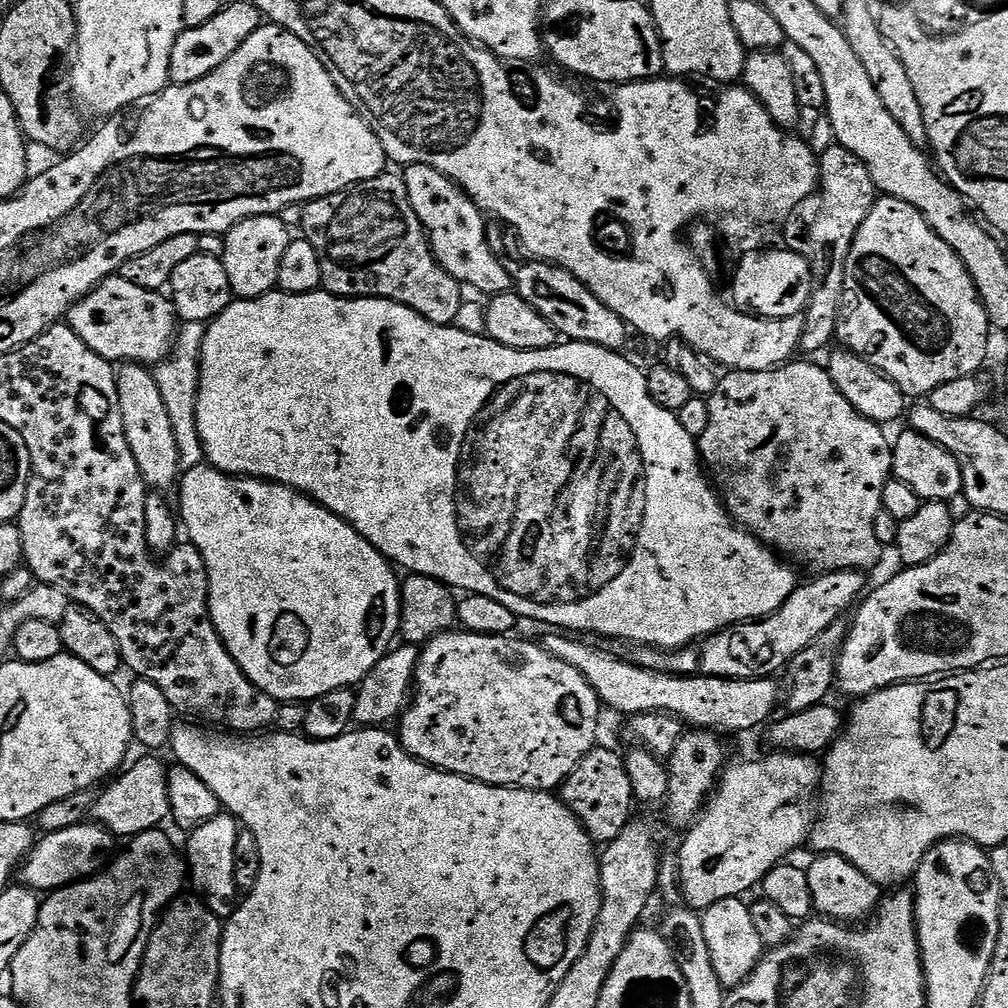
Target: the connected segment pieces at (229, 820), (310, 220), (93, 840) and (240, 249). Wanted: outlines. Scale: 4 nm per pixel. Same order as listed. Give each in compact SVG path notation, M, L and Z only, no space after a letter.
M221 814L195 828L187 837L186 868L190 873L190 884L197 888L193 889L199 893L209 910L221 918L231 916L238 907L238 889L234 878L234 846L238 846L240 831L242 828L235 816Z
M403 175L370 178L364 184L308 201L302 236L318 250L323 291L341 298L393 300L430 322L455 325L465 293L436 261L428 245L428 233L414 214L414 206L410 206Z
M85 822L70 826L70 830L41 835L18 869L19 883L37 894L51 894L60 888L79 884L81 880L91 880L112 863L118 852L116 844L117 837L95 822Z
M279 215L251 216L223 233L222 259L230 277L233 297L254 300L277 287L278 266L282 266L282 254L286 254L289 239L290 229L280 221Z

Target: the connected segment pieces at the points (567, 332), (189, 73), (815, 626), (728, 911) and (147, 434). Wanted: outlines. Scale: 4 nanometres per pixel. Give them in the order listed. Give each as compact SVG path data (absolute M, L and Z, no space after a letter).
M535 258L527 262L529 264L520 268L518 261L507 261L506 267L512 275L514 290L530 306L534 306L534 310L538 310L538 314L542 314L542 318L546 318L546 322L550 322L550 326L554 326L565 341L602 346L611 352L625 351L630 329L622 317L614 314L614 310L602 306L602 302L598 302L598 298L590 294L588 287L578 282L578 278L574 278L574 274L570 274L565 268L546 264Z
M234 2L226 6L222 14L210 18L210 22L185 28L174 42L174 50L170 54L169 81L172 84L189 84L206 78L206 74L218 70L218 66L222 66L222 62L226 62L226 58L230 58L230 54L234 54L238 46L242 46L242 42L246 42L246 38L250 38L250 34L257 32L261 26L262 13L255 3Z
M855 568L817 575L812 578L816 580L810 581L809 584L801 583L797 586L790 594L790 598L786 598L783 606L776 612L765 616L763 620L753 620L747 624L733 624L731 628L726 628L714 636L707 637L699 647L689 646L675 650L661 650L640 646L633 651L636 653L630 656L631 663L655 672L671 672L678 676L691 676L699 673L701 676L727 676L730 680L759 680L771 677L776 674L772 672L778 671L779 668L781 671L789 660L794 659L802 650L806 650L806 646L810 646L816 641L818 634L822 634L832 623L841 619L845 615L844 611L848 607L851 609L865 595L864 576L863 571Z
M726 898L722 902L714 902L714 906L704 909L700 916L702 934L706 934L706 946L710 946L710 962L714 962L714 974L718 974L718 982L722 982L726 990L745 984L766 954L762 938L758 938L758 926L754 926L754 918L750 918L750 907L747 903L743 904L744 902L740 898Z
M124 364L117 371L116 385L130 454L134 454L134 462L138 462L138 470L149 489L168 494L171 488L173 491L177 487L182 469L178 442L174 440L174 426L170 426L170 414L166 414L166 402L162 402L155 375L145 365Z

